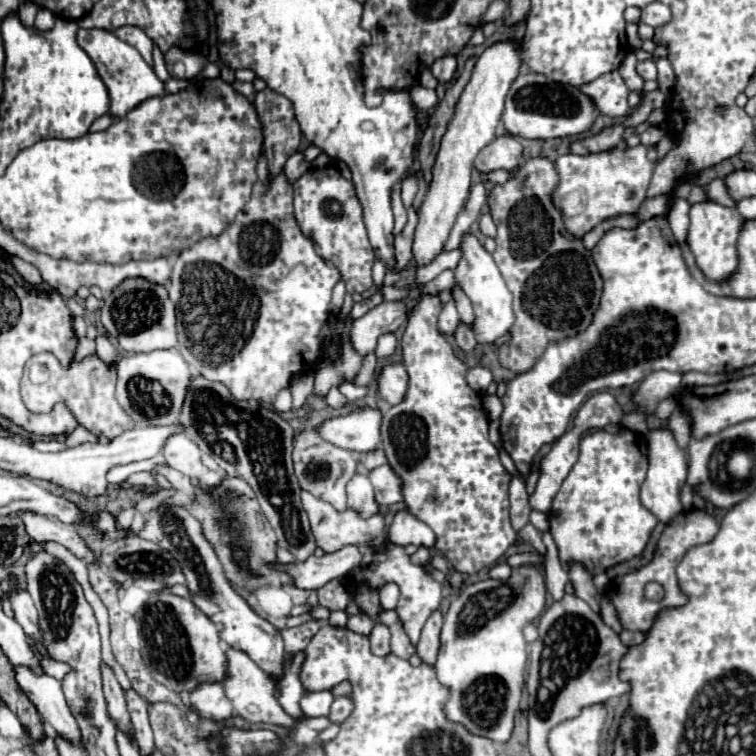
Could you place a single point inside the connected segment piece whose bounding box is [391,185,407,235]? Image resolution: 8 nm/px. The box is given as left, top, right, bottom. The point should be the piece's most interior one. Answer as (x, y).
(399, 211)

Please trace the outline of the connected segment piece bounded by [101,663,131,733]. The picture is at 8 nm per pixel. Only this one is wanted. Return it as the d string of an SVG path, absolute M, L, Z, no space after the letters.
M101 663L101 675L103 675L103 693L107 699L107 709L109 715L113 717L113 721L125 731L131 733L131 721L127 717L127 703L125 703L125 695L123 689L113 673L113 669L105 663Z

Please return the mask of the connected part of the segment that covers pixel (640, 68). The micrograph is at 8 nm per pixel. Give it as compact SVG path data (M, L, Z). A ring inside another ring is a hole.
M639 61L637 63L637 73L643 79L657 79L657 69L655 69L653 61Z

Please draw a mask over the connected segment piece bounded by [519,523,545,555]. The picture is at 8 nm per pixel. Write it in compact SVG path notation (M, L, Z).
M531 523L525 525L525 527L519 531L519 537L521 537L523 541L531 543L541 555L545 555L545 545L543 545L543 541L541 541L541 533L539 533Z

